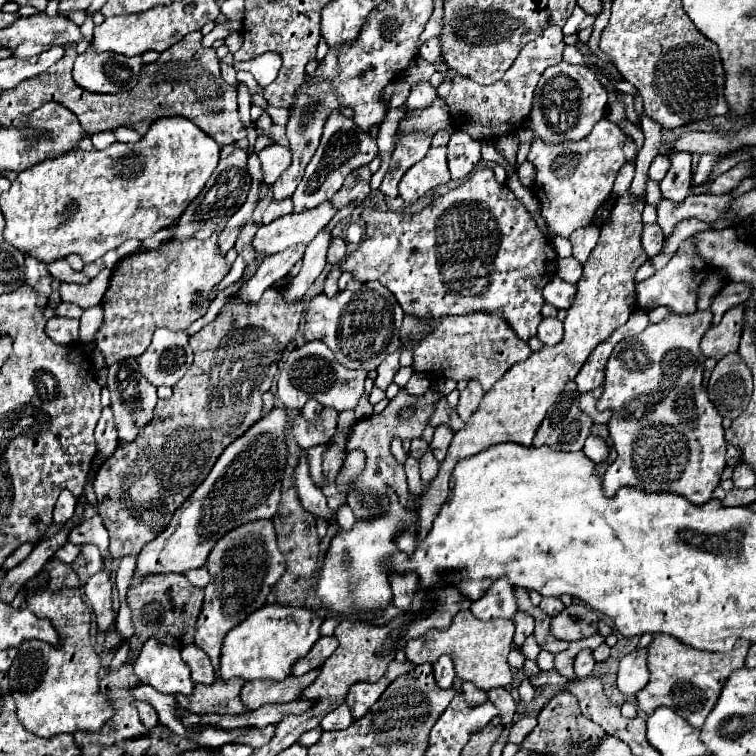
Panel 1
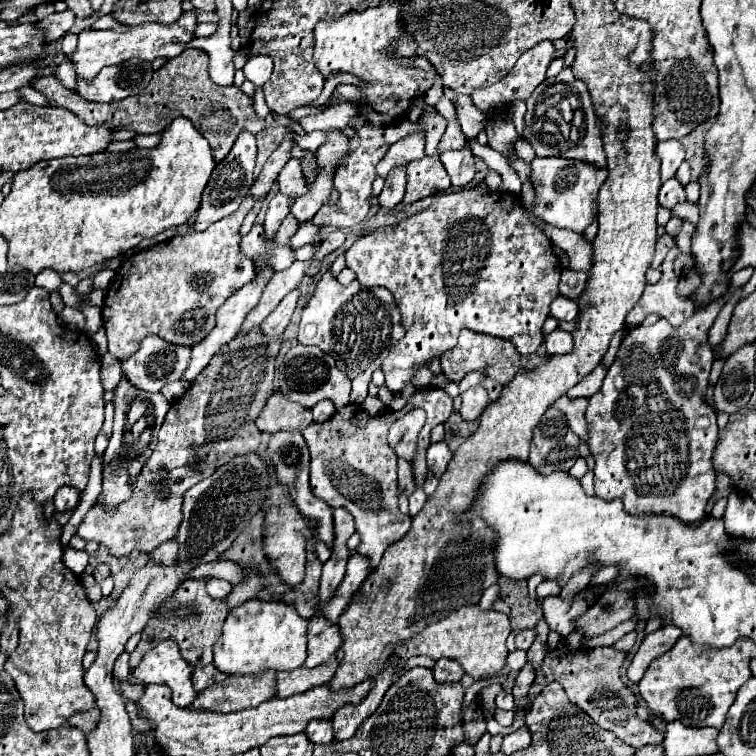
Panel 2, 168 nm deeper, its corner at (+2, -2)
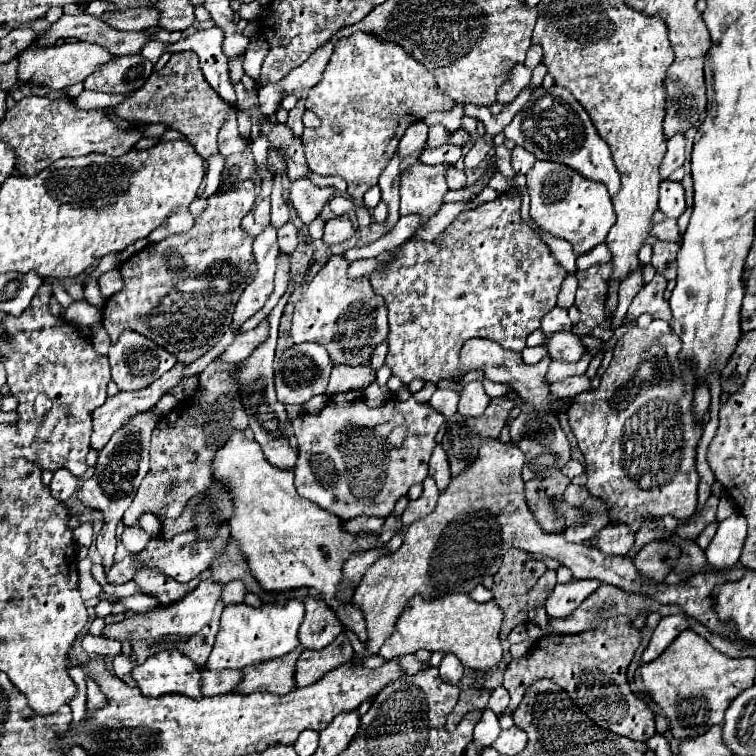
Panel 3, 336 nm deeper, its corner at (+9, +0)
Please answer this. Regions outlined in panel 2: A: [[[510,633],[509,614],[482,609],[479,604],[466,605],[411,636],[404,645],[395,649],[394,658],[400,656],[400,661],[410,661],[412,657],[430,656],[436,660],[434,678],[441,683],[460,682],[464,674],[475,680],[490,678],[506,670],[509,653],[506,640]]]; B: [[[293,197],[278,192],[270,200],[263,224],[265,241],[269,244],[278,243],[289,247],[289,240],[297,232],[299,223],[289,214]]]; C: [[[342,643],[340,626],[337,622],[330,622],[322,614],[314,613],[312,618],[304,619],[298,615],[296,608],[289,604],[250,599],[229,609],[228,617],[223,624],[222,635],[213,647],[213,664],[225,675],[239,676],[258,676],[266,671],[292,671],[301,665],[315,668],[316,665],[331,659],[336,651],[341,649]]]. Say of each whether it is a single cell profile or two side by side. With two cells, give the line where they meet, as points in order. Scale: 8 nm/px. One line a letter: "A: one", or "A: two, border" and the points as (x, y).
A: two, border (436, 661), (440, 657), (455, 659), (465, 673)
B: two, border (288, 213), (275, 233), (274, 242)
C: two, border (309, 619), (306, 629), (306, 656), (304, 664)

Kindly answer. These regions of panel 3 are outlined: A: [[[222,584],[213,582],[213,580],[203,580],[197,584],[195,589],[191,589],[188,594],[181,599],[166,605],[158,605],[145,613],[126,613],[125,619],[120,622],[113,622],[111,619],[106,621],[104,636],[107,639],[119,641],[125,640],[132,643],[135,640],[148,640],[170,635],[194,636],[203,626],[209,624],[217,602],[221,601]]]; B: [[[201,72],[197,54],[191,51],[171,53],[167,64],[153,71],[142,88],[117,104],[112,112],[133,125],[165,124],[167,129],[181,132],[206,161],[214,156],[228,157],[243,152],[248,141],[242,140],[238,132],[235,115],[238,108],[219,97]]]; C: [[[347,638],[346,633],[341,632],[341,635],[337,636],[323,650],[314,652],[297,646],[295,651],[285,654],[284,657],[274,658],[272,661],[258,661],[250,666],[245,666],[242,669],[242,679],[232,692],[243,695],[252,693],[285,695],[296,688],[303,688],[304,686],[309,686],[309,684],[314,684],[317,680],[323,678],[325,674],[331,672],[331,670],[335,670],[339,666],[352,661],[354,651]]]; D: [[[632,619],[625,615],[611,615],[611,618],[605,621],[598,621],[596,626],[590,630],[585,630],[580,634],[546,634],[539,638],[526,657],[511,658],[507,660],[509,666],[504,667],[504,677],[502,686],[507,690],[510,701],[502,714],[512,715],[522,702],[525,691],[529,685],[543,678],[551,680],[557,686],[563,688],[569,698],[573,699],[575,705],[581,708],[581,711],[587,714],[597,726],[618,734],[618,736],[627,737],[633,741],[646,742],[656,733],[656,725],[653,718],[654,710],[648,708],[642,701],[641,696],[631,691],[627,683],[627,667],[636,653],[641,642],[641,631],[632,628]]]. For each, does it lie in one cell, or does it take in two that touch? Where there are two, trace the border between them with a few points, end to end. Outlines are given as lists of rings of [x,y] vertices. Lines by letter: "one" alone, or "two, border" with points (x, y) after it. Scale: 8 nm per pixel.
A: one
B: two, border (234, 114), (231, 114), (224, 121), (218, 131), (217, 143), (220, 154)
C: two, border (303, 649), (293, 664), (293, 684), (296, 687)
D: one

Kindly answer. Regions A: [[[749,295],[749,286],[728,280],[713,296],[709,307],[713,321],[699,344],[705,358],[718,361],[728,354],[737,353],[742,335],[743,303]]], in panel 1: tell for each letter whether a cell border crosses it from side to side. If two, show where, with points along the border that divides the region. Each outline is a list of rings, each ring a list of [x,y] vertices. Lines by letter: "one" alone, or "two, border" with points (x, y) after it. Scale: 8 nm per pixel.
A: two, border (742, 304), (737, 303), (730, 307), (721, 316), (719, 321), (711, 326)

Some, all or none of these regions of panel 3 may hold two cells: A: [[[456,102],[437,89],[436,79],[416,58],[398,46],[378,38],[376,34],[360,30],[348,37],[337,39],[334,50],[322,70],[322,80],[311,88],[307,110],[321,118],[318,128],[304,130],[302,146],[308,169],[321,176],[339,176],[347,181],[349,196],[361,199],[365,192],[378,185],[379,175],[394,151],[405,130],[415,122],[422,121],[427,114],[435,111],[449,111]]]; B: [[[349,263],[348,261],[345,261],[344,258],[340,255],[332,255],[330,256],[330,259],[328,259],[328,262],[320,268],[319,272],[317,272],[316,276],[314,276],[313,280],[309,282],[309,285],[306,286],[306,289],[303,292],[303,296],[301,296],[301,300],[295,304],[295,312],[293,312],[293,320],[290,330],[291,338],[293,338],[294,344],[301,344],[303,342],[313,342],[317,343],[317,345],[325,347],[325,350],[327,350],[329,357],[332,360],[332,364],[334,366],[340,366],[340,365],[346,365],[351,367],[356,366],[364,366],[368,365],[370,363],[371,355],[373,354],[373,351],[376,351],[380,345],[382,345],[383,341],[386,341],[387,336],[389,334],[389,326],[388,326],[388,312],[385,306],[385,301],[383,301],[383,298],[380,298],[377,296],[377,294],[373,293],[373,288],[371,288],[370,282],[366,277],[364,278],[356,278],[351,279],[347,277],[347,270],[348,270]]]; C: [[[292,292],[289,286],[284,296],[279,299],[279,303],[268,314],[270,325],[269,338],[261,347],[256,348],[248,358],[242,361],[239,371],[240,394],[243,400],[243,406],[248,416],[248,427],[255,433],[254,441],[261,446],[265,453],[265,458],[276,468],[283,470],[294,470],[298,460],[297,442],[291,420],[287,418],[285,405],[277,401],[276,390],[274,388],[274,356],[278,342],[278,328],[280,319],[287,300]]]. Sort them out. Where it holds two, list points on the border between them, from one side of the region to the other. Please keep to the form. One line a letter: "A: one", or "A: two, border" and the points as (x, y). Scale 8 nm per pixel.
A: one
B: one
C: one

